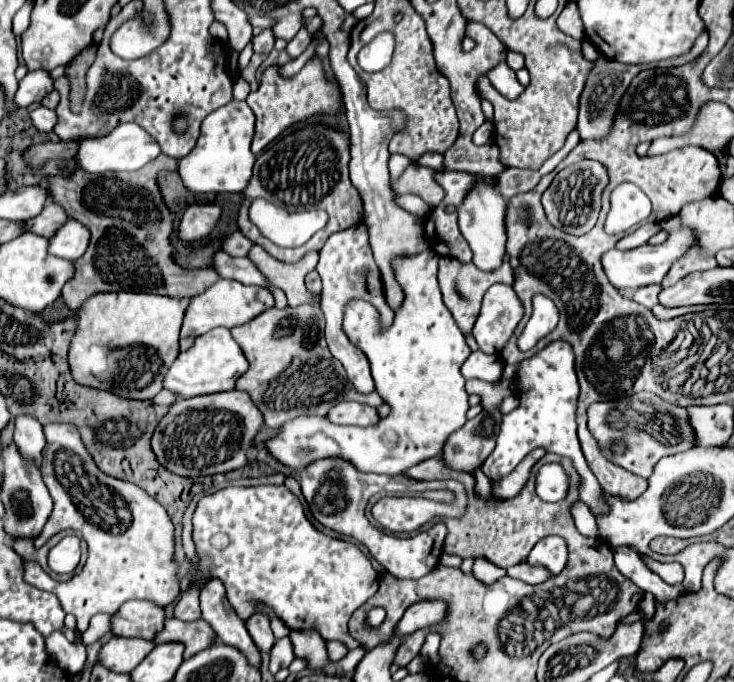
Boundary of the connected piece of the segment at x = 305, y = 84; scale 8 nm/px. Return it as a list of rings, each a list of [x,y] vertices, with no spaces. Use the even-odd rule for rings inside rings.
[[[313,56],[301,68],[301,72],[297,72],[291,78],[283,78],[279,68],[281,66],[277,66],[277,64],[265,68],[259,88],[247,96],[247,104],[257,116],[255,138],[253,138],[253,144],[251,144],[253,154],[259,154],[267,144],[271,144],[279,134],[283,134],[283,130],[287,130],[289,126],[293,126],[297,122],[303,122],[303,120],[317,116],[317,114],[333,114],[333,116],[345,114],[345,108],[343,108],[343,102],[341,102],[339,82],[337,80],[331,82],[325,76],[323,62],[321,62],[319,56]]]

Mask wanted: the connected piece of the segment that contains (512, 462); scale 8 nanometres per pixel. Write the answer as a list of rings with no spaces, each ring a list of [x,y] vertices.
[[[555,340],[537,352],[533,358],[521,362],[519,370],[519,408],[505,414],[501,422],[501,432],[497,436],[497,446],[483,462],[483,472],[489,476],[491,482],[509,474],[531,450],[545,448],[547,452],[561,454],[571,458],[573,468],[581,476],[579,498],[591,508],[593,514],[605,512],[607,506],[601,498],[601,486],[593,472],[589,470],[585,456],[581,454],[581,446],[577,440],[577,398],[579,398],[579,382],[575,374],[575,352],[569,348],[569,342]]]

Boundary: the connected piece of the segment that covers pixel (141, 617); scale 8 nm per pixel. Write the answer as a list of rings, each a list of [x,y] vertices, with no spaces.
[[[131,600],[121,606],[121,610],[113,618],[113,634],[115,636],[137,636],[153,640],[155,634],[163,630],[165,610],[155,602]]]

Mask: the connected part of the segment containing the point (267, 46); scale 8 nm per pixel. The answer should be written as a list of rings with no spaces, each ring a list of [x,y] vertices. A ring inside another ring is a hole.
[[[263,30],[259,36],[253,36],[253,50],[257,54],[261,54],[261,52],[269,54],[273,50],[273,44],[275,44],[275,36],[271,30]]]

